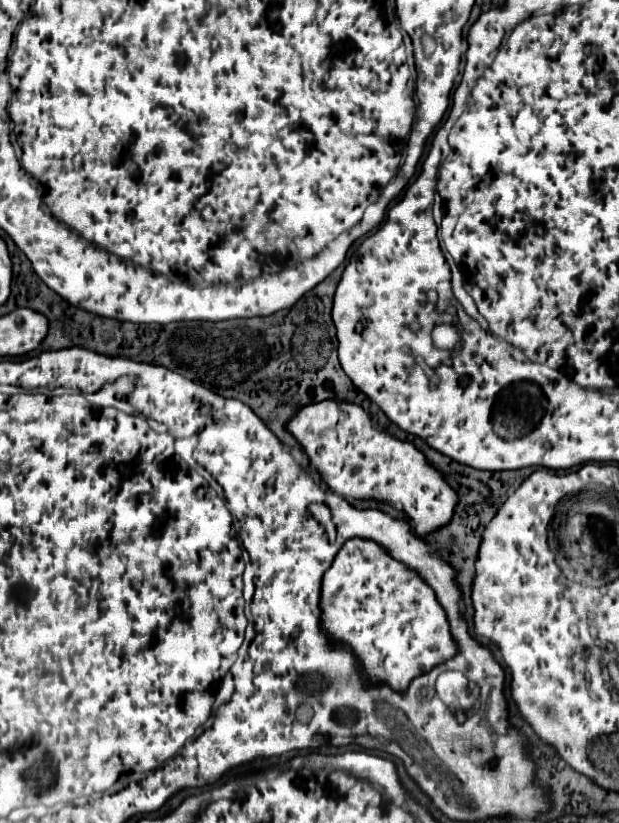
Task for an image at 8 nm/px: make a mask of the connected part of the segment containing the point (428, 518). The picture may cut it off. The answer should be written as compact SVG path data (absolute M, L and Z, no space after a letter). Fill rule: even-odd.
M323 401L299 409L297 417L289 421L289 431L305 447L311 465L319 469L325 483L341 497L353 499L381 499L403 505L417 535L427 535L447 519L455 509L455 491L447 487L445 479L435 471L407 441L399 441L373 429L369 415L359 405L343 401Z

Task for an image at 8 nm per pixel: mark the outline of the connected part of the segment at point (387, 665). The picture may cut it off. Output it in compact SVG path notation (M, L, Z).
M349 539L335 555L333 565L325 571L321 581L321 627L333 639L333 643L349 645L351 653L361 665L361 679L365 685L383 683L393 691L405 693L409 683L431 671L433 667L449 661L459 653L459 645L451 635L445 609L439 605L435 591L423 581L423 577L409 569L405 563L393 559L379 543L371 539Z

